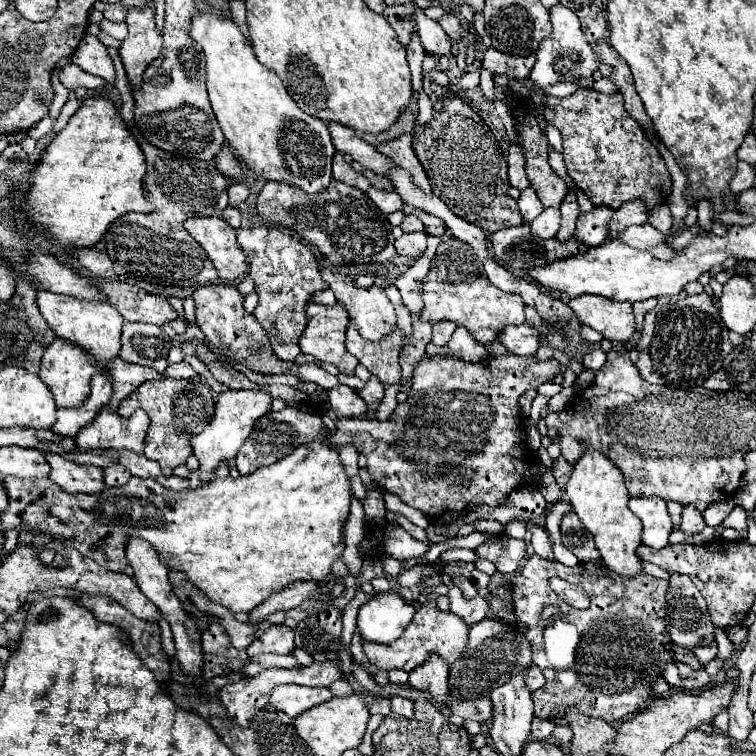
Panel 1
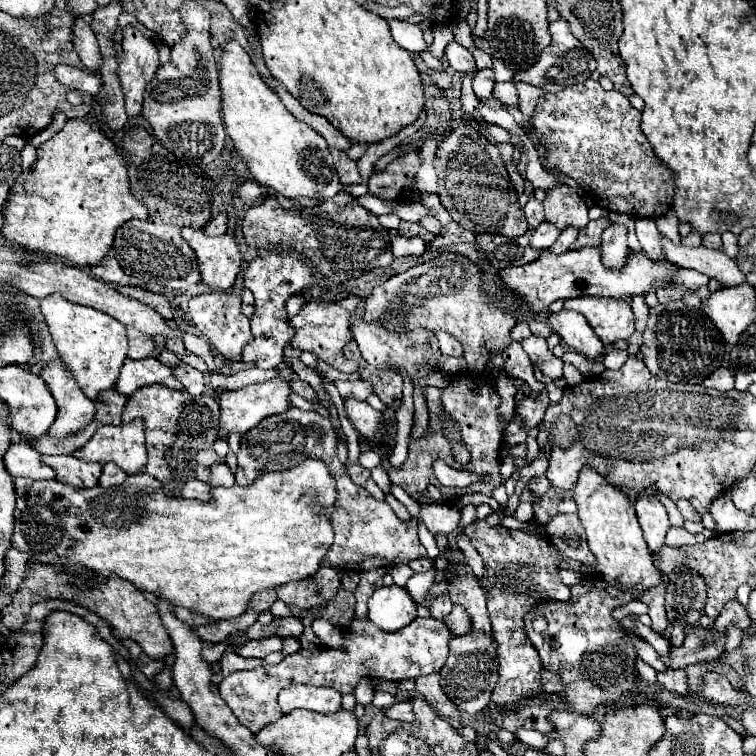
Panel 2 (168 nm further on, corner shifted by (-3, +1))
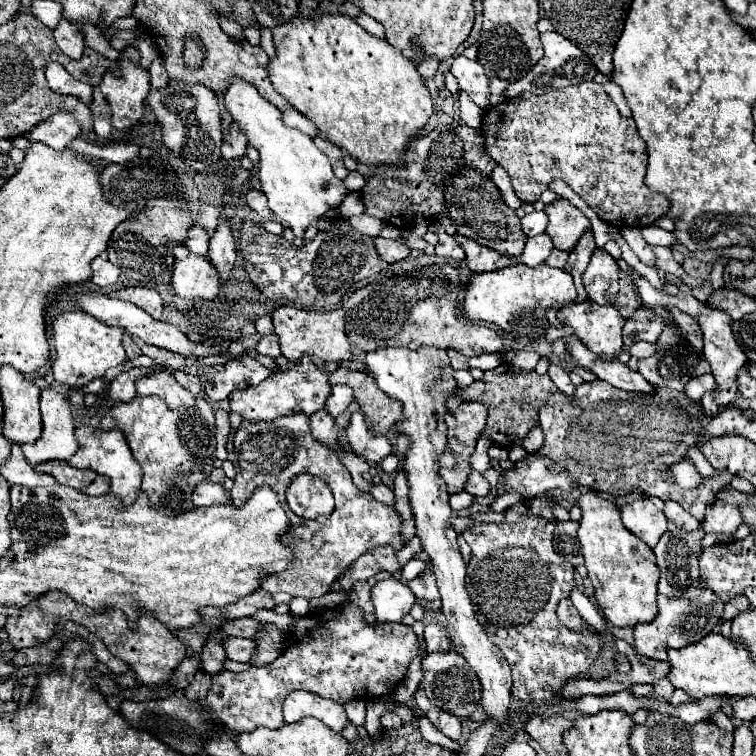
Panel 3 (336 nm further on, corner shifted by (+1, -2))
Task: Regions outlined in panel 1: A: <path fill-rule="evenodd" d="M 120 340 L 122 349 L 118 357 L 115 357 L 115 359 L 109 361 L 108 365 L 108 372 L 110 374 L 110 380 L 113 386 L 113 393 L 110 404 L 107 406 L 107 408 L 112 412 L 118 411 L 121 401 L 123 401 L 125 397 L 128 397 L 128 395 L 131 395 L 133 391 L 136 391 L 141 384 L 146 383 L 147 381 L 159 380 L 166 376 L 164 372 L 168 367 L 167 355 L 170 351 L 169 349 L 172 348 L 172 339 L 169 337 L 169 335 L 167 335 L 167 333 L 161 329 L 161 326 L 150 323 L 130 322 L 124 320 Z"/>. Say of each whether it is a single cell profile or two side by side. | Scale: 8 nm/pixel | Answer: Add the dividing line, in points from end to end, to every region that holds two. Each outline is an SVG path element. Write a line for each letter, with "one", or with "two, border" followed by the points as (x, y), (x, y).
A: two, border (118, 357), (120, 356), (128, 362), (151, 366), (163, 374)

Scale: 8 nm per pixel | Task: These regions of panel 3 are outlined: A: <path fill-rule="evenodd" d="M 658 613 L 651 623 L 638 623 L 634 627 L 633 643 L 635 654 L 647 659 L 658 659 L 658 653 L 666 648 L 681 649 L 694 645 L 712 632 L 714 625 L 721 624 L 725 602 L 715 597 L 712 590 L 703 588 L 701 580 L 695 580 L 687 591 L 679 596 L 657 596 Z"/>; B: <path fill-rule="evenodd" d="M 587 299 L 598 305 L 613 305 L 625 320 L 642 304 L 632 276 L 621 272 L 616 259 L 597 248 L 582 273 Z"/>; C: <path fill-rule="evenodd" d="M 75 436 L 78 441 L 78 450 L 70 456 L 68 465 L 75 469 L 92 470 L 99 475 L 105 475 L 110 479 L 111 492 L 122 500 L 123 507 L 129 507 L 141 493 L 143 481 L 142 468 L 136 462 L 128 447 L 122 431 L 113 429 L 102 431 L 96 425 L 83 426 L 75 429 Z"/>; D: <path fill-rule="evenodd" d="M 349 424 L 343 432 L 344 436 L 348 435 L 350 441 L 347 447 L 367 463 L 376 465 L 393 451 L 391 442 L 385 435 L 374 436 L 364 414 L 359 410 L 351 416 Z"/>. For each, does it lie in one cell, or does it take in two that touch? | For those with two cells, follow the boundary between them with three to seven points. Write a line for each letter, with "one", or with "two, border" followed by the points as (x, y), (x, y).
A: one
B: two, border (620, 271), (618, 273), (618, 292), (613, 304)
C: one
D: one

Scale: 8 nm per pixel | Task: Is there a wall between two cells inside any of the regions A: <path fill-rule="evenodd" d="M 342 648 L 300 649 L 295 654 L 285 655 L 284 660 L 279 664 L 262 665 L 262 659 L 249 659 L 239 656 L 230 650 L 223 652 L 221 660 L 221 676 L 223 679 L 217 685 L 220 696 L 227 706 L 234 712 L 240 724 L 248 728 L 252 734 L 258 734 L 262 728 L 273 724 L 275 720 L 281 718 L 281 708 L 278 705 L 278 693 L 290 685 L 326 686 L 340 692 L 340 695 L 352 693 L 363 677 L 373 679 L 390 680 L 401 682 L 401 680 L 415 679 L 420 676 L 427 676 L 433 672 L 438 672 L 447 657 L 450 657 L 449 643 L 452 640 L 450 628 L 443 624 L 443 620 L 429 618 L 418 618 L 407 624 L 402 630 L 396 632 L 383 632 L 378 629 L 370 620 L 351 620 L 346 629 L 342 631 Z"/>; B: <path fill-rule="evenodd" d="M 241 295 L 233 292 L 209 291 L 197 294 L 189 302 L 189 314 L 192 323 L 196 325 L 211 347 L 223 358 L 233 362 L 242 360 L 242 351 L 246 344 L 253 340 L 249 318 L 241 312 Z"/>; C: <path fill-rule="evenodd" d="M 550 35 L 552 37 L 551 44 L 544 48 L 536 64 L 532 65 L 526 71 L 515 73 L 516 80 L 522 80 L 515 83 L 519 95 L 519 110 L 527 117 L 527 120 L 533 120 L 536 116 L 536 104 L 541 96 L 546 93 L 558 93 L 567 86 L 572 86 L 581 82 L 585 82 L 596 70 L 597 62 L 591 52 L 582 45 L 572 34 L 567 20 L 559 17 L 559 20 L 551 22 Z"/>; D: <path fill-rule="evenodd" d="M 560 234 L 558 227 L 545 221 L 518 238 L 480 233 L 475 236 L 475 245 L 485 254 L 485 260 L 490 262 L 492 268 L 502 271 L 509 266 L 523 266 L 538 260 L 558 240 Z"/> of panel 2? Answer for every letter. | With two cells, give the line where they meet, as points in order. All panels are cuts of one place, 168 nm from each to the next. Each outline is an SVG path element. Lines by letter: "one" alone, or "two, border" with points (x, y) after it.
A: two, border (261, 665), (251, 669), (236, 670), (223, 677)
B: one
C: two, border (521, 82), (525, 81), (538, 85), (547, 92)
D: two, border (530, 230), (529, 244), (532, 247), (544, 250)

